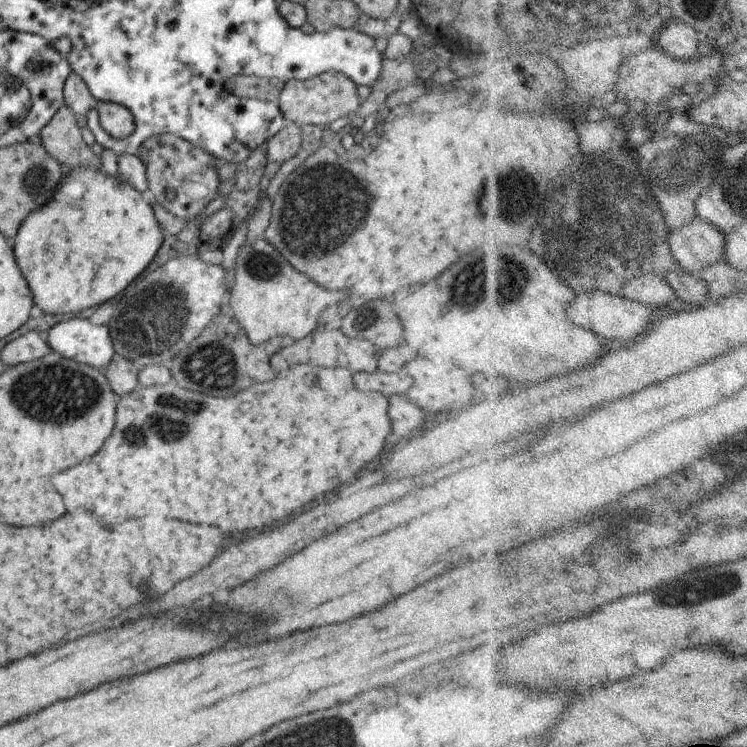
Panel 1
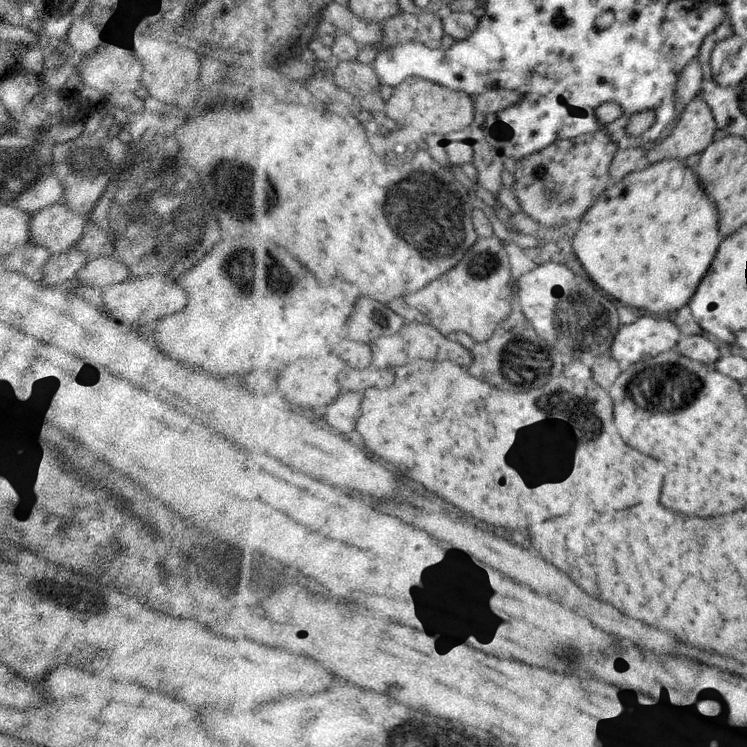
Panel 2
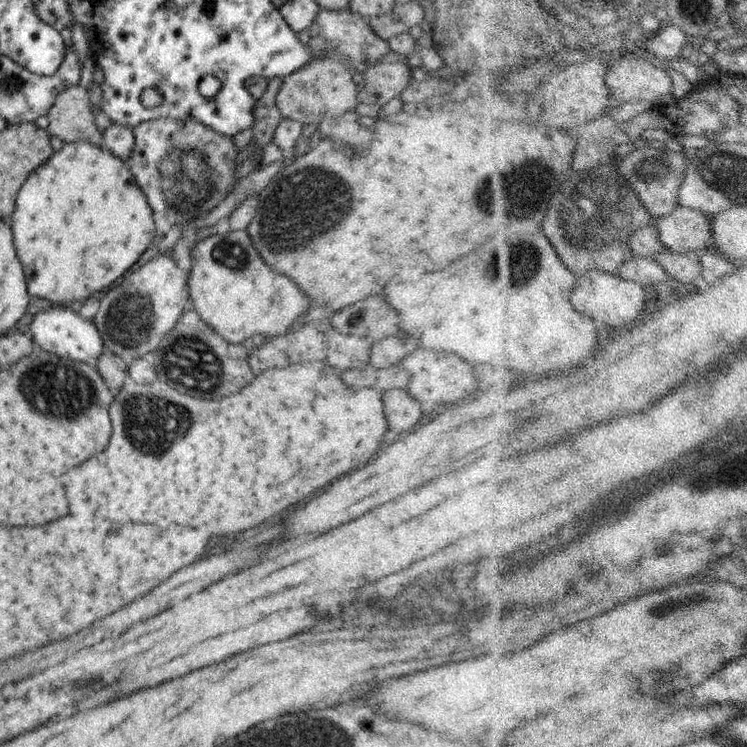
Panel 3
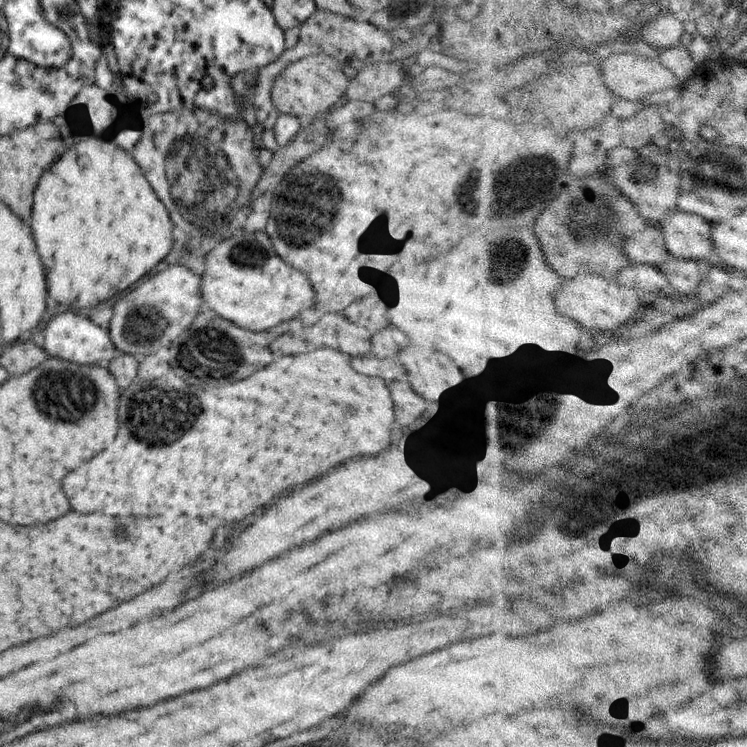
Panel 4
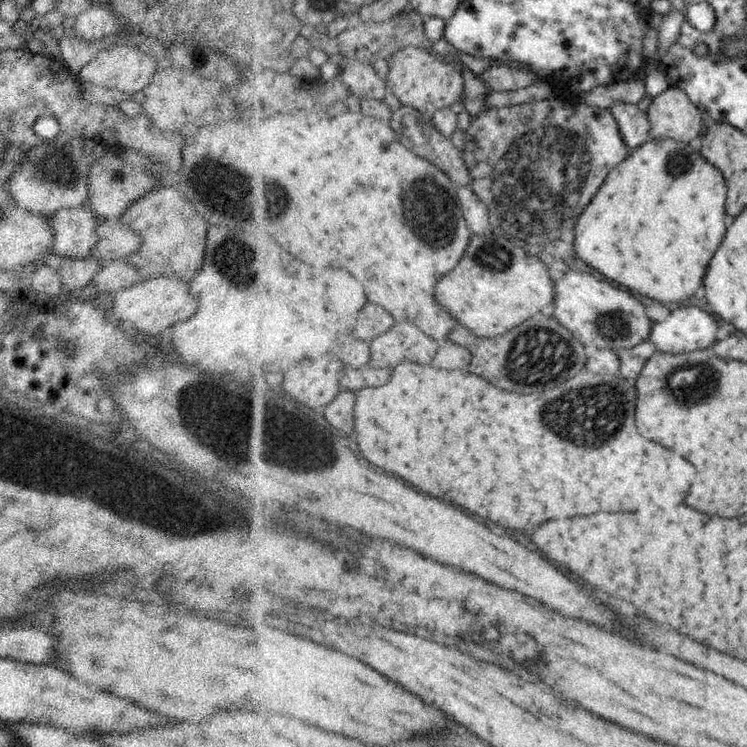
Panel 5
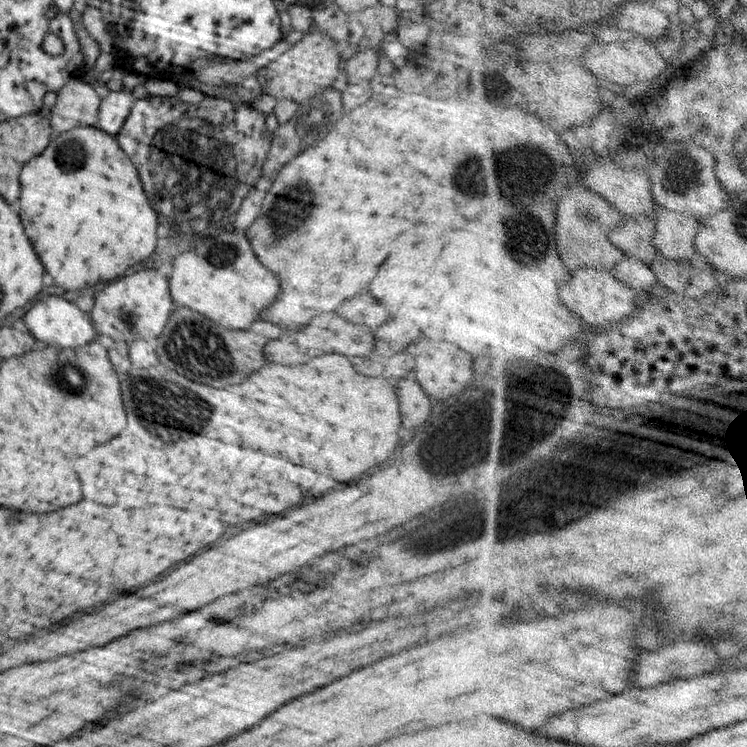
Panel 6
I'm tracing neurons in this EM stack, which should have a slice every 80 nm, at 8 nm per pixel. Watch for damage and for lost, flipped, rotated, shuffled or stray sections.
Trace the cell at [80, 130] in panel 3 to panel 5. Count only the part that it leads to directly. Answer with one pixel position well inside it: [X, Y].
[670, 114]

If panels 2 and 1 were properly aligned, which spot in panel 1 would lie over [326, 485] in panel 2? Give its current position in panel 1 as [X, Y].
[417, 486]

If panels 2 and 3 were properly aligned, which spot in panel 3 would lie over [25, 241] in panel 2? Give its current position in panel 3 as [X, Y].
[718, 245]

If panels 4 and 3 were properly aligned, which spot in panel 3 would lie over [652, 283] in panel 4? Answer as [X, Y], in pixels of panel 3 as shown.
[651, 272]

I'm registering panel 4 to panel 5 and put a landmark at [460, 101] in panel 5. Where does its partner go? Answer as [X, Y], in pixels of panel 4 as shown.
[271, 104]

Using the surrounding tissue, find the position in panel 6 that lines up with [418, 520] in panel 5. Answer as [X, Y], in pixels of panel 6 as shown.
[333, 516]

